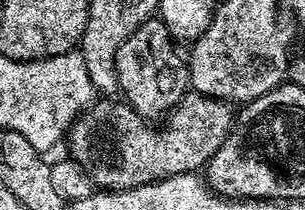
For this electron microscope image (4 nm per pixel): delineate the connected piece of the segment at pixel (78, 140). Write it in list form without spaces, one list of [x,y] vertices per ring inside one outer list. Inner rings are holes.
[[[193,90],[187,91],[180,103],[165,117],[166,125],[158,129],[149,128],[146,125],[149,123],[144,117],[125,102],[119,102],[119,104],[98,102],[71,124],[68,133],[69,155],[86,169],[87,174],[94,179],[99,189],[135,188],[141,184],[151,184],[176,174],[205,169],[216,154],[216,150],[224,146],[224,138],[228,138],[230,127],[234,125],[235,119],[235,109],[227,101],[204,96],[201,92]]]

